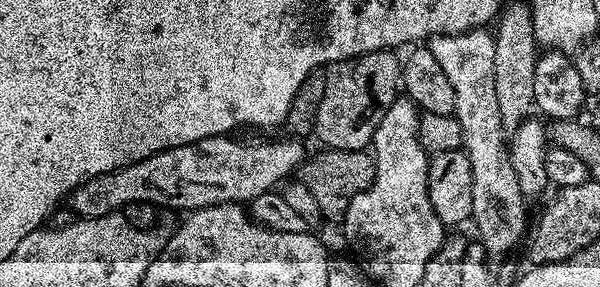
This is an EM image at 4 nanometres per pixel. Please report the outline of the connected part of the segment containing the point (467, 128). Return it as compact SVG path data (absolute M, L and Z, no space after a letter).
M486 27L474 28L468 32L462 32L461 34L453 34L452 36L433 36L429 41L429 47L433 58L437 58L437 62L441 66L441 70L445 70L445 74L449 77L449 82L453 85L453 95L457 97L457 102L455 103L455 114L454 116L460 120L461 124L461 134L463 135L462 151L467 153L469 158L469 166L473 166L473 210L471 211L473 217L473 225L479 231L479 236L477 236L478 243L482 244L484 249L492 257L499 256L502 252L507 252L510 248L515 248L519 244L519 239L522 238L523 234L528 233L529 224L527 228L527 206L529 206L528 201L524 199L521 192L521 187L518 186L517 174L513 170L513 166L510 162L510 151L509 151L509 140L505 135L503 130L503 123L501 122L501 109L497 106L497 89L493 86L493 50L495 49L495 38L494 35Z

